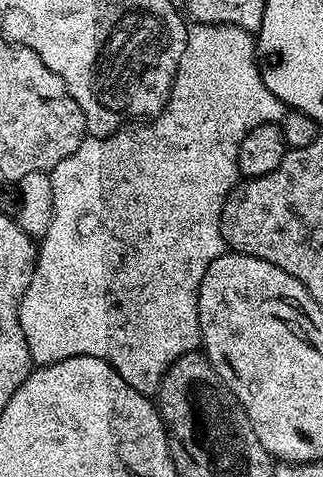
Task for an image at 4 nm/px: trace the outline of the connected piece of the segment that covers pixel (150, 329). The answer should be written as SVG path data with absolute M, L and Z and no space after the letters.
M196 22L188 26L185 53L181 53L181 61L177 65L177 73L171 86L171 96L167 98L167 104L161 114L138 125L124 125L111 135L84 138L83 144L73 153L69 153L69 157L65 157L65 161L61 161L49 173L53 189L53 217L49 221L45 238L38 244L35 272L29 281L29 289L25 289L21 297L19 306L21 333L25 333L32 364L46 365L78 355L97 357L105 360L117 373L121 373L121 377L125 377L125 381L129 381L133 389L137 389L145 396L154 396L169 365L173 365L177 357L200 346L201 329L197 301L201 289L201 277L205 277L205 269L209 269L209 265L225 247L221 233L223 203L227 199L227 194L241 179L237 165L237 149L246 135L257 129L257 125L282 124L284 114L283 102L263 80L261 60L257 54L257 39L252 32L224 23Z

